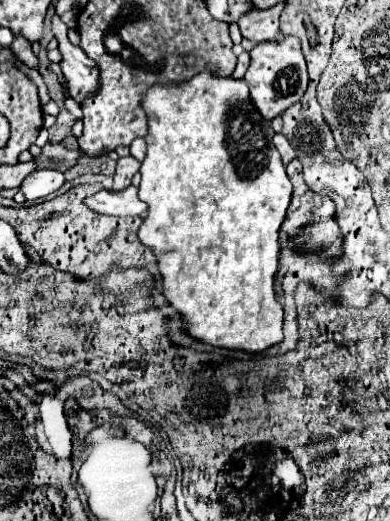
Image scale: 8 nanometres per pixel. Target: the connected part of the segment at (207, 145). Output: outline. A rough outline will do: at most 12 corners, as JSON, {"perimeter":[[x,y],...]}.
{"perimeter":[[246,81],[142,97],[138,239],[192,337],[282,341],[292,197]]}

